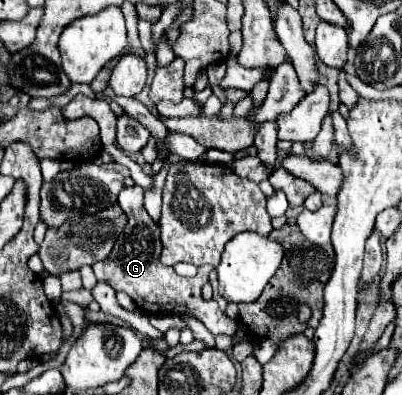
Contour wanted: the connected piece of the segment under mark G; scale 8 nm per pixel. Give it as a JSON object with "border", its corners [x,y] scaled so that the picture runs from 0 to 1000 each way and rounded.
{"border":[[[351,471],[306,476],[296,491],[296,522],[316,547],[316,577],[306,582],[301,603],[291,603],[271,653],[231,668],[241,709],[266,714],[291,739],[321,744],[341,770],[341,780],[366,795],[391,795],[391,790],[480,795],[520,830],[530,851],[545,851],[545,846],[580,851],[590,841],[590,815],[565,805],[545,785],[535,759],[510,759],[500,749],[500,724],[520,714],[520,689],[530,678],[500,673],[480,704],[455,704],[430,678],[405,673],[396,663],[396,643],[405,628],[396,608],[396,567],[356,527],[356,476]]]}

